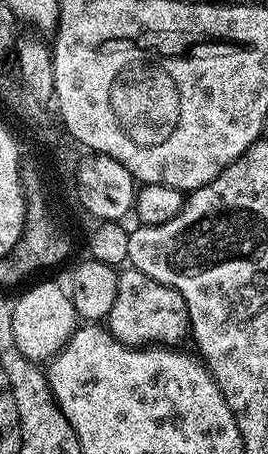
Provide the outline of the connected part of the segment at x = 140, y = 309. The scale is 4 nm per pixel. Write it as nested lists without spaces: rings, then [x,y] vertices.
[[[123,268],[117,280],[117,300],[113,300],[105,326],[118,342],[132,348],[175,348],[183,337],[188,337],[191,318],[185,300],[171,286],[145,276],[140,270]]]

